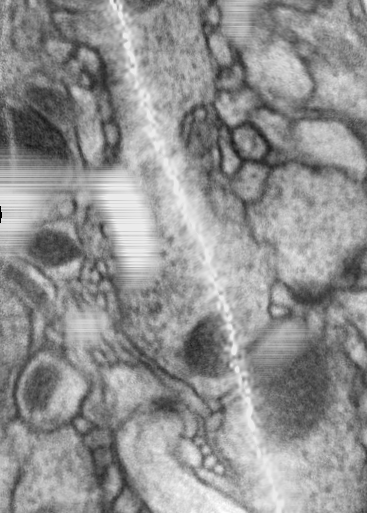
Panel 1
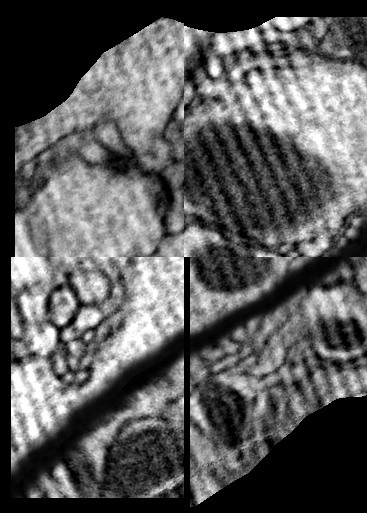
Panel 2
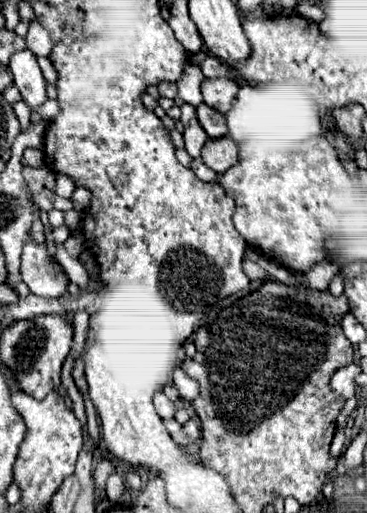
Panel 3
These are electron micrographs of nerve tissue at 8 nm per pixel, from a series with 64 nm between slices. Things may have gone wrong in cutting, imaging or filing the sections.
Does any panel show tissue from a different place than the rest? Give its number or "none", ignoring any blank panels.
none

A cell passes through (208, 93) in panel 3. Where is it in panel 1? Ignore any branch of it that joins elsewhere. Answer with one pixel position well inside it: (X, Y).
(273, 126)

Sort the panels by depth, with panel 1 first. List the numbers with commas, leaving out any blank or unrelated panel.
1, 2, 3

